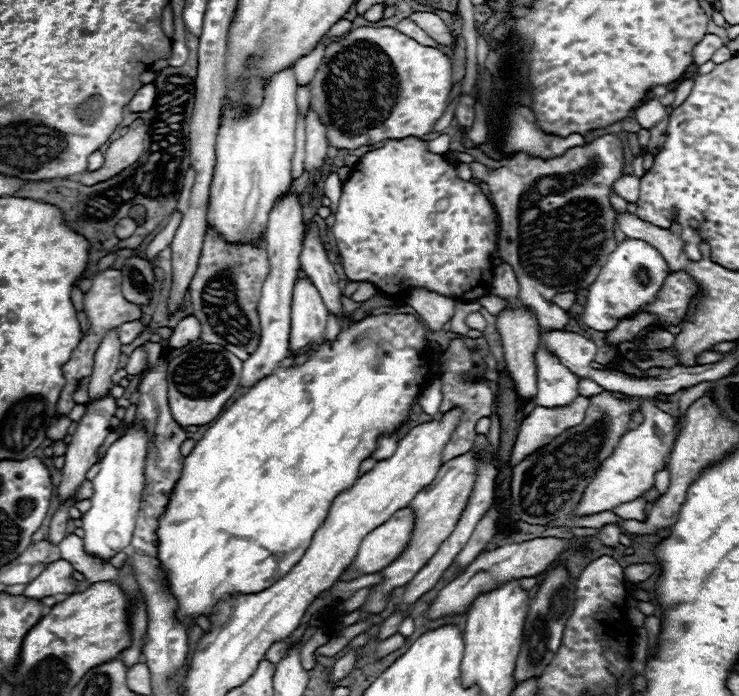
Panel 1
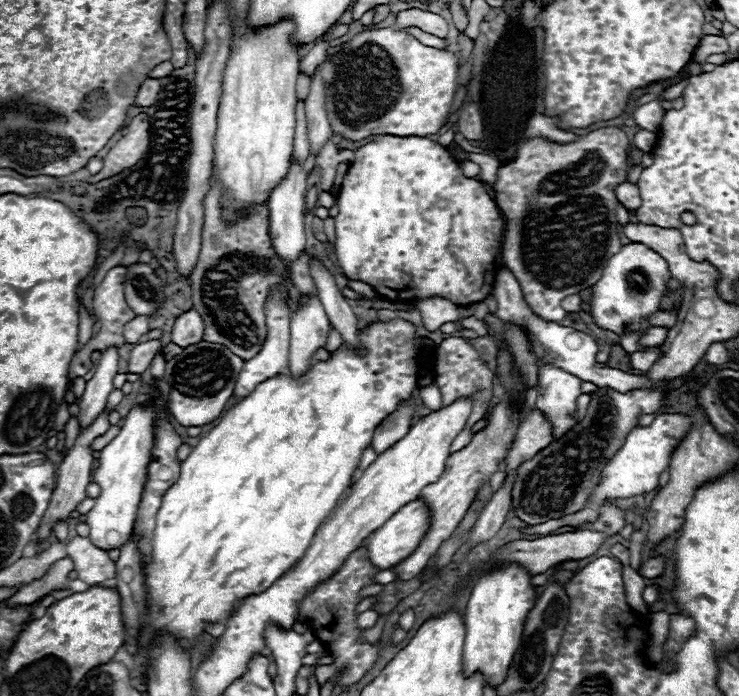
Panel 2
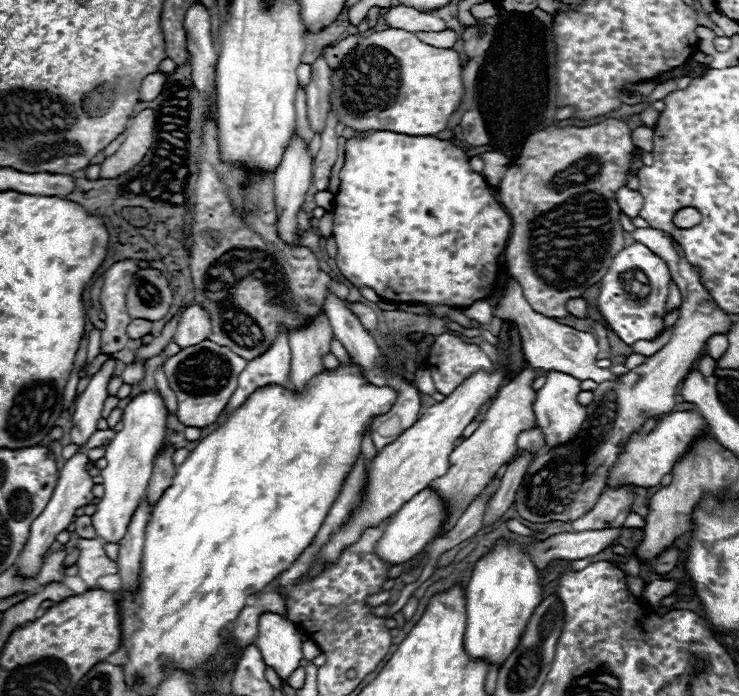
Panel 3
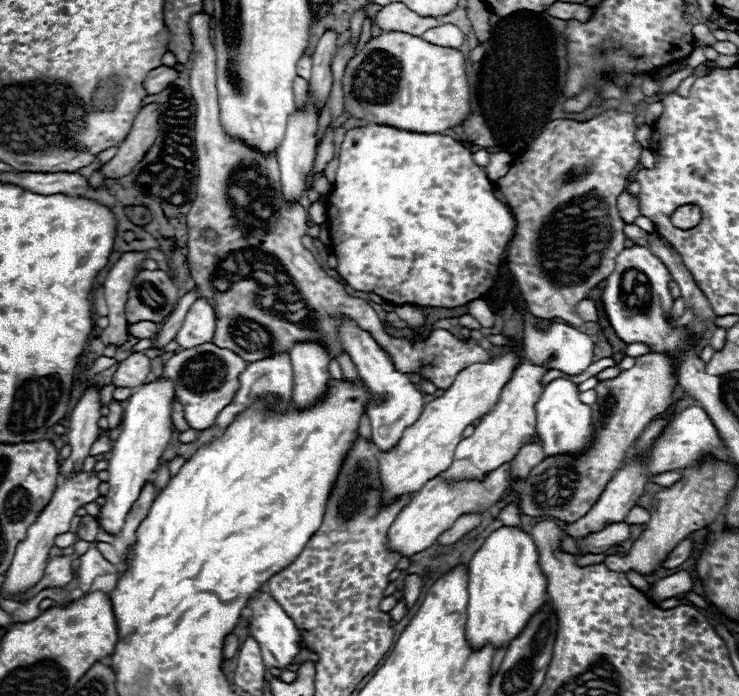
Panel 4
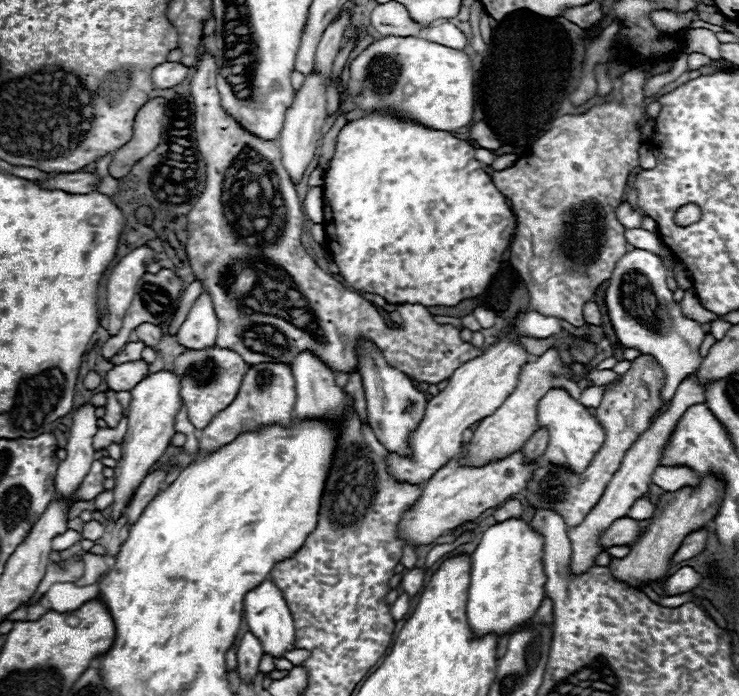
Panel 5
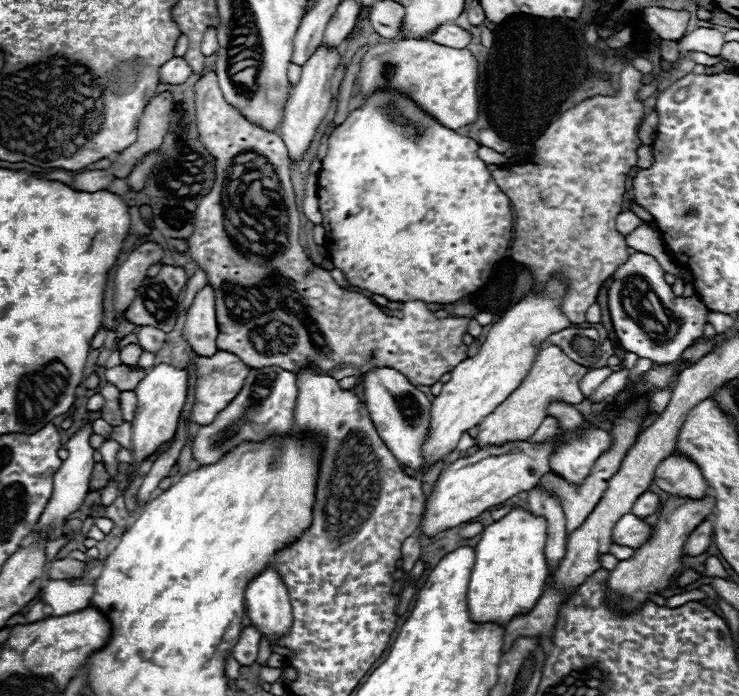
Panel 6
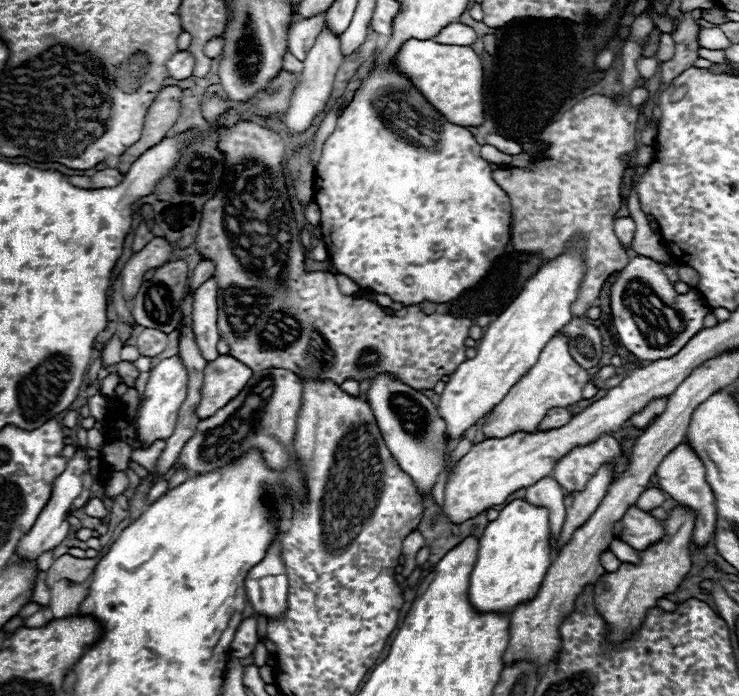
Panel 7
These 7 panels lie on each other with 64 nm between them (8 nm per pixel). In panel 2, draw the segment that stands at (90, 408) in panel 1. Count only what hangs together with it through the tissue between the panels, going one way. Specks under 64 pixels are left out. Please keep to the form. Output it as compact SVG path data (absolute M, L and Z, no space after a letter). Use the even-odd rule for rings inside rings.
M104 408L104 410L96 416L96 420L94 420L86 430L82 430L82 432L78 434L76 444L74 444L74 446L68 450L68 454L64 456L64 460L62 460L62 464L60 464L60 470L58 470L58 480L56 480L56 488L54 488L52 500L50 500L48 510L46 510L46 514L44 514L44 518L42 518L42 524L40 524L40 528L38 528L38 536L40 536L40 538L48 538L50 532L52 532L52 528L54 528L54 524L56 524L56 520L68 520L68 518L70 518L70 512L76 510L76 506L86 498L86 486L88 486L90 480L92 480L92 478L90 478L90 466L92 466L92 460L94 460L90 444L92 444L94 438L104 436L104 434L108 432L108 428L110 428L108 414L110 414L110 412Z

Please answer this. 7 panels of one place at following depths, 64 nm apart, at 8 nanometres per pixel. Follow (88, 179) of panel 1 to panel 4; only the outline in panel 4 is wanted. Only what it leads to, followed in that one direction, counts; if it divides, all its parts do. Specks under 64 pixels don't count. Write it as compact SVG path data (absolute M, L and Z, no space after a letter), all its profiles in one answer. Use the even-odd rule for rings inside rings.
M148 104L144 106L134 122L132 128L128 132L128 136L124 138L124 142L118 146L118 152L112 160L108 160L100 172L106 178L120 178L126 176L148 152L148 148L152 148L156 134L158 134L158 104Z

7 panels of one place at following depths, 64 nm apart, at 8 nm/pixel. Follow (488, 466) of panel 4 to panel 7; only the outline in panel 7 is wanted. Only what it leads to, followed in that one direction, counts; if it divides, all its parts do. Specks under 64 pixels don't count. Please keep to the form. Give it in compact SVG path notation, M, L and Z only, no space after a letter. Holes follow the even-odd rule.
M554 336L538 356L538 362L530 368L530 372L504 396L504 400L490 412L486 418L482 432L486 438L506 438L514 432L534 432L546 412L554 406L570 406L582 400L582 386L588 380L588 372L574 362L568 352L568 344L564 336Z

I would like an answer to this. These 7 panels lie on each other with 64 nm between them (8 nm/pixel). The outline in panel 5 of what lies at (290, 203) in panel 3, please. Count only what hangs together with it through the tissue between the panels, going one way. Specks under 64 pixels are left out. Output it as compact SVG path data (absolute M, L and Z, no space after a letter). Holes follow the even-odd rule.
M310 74L304 80L304 86L300 92L294 94L292 108L288 108L288 116L284 120L284 128L280 132L280 148L282 148L282 164L292 180L292 184L298 184L308 168L308 164L316 156L318 140L322 138L320 128L326 118L326 90L322 86L322 78L318 74Z

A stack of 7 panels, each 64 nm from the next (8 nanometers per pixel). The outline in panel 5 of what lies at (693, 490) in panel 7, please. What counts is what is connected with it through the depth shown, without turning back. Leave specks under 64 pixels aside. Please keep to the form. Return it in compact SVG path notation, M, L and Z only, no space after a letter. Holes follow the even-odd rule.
M658 466L652 474L652 482L662 490L676 490L682 486L696 486L698 474L686 466ZM704 528L688 534L688 536L684 538L684 542L680 544L680 548L676 550L676 554L672 556L672 564L684 562L684 560L700 554L700 552L704 550L704 544L706 544L706 532L704 532Z

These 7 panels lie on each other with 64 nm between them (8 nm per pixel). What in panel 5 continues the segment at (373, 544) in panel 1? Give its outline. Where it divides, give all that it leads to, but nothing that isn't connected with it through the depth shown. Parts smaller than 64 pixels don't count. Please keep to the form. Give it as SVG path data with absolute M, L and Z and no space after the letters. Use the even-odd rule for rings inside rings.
M514 452L512 456L492 462L484 468L460 468L458 462L452 460L422 486L418 502L408 512L404 512L398 524L398 536L404 540L404 544L416 548L422 544L432 544L444 532L456 528L462 522L478 518L488 508L496 508L510 496L522 492L538 466L540 462L524 466L520 452Z

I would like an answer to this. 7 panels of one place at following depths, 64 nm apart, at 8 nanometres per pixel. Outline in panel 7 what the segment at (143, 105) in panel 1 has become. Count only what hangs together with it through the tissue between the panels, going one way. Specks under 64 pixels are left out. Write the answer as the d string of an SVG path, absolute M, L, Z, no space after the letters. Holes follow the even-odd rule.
M188 50L176 52L166 62L166 70L168 70L168 76L176 78L176 80L184 80L184 78L192 76L192 70L194 70L194 58L192 58L192 54Z

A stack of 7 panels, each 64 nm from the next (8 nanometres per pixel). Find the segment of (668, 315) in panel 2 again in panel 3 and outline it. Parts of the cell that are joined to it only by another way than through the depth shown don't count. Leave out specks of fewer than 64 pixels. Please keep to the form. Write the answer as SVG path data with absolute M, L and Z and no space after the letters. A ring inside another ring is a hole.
M671 282L669 285L669 296L666 305L666 313L679 308L682 303L682 297L678 287L674 282Z

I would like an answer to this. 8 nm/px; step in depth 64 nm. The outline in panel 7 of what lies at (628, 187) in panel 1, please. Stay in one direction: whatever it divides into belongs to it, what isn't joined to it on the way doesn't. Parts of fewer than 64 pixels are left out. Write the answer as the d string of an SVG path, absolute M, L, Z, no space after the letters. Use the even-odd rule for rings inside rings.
M632 216L616 218L616 222L614 222L614 230L616 230L616 236L620 236L620 242L624 244L624 248L630 248L630 242L632 242L634 232L636 232L634 218L632 218Z

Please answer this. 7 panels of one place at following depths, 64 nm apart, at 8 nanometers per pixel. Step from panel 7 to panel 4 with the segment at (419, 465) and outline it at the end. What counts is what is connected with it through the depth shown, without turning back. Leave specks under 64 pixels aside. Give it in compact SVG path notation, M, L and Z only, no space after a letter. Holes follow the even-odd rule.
M350 318L342 320L338 328L338 338L344 350L350 354L352 362L356 364L360 378L364 380L364 384L368 384L368 390L378 400L376 406L368 408L368 418L372 424L372 440L380 450L388 450L398 444L404 428L412 426L420 418L422 408L424 408L422 392L416 388L416 384L406 374L394 368L394 364L390 362L386 352L380 348L380 344L366 330L358 328L354 320Z

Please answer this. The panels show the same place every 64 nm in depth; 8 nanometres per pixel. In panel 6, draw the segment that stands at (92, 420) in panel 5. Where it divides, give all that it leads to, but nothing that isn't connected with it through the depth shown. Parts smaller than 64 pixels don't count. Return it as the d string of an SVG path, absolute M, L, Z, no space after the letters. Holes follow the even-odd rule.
M84 422L78 432L68 440L66 444L66 450L68 450L68 458L62 462L62 466L56 470L54 474L54 492L52 492L52 498L50 502L46 504L46 510L42 512L40 516L40 522L36 524L36 528L42 528L42 526L52 526L52 532L48 538L58 538L64 530L64 522L66 522L66 516L74 510L80 508L82 500L86 498L88 494L88 482L90 482L90 474L92 474L92 468L94 468L94 448L90 446L90 436L94 434L92 430L92 422Z

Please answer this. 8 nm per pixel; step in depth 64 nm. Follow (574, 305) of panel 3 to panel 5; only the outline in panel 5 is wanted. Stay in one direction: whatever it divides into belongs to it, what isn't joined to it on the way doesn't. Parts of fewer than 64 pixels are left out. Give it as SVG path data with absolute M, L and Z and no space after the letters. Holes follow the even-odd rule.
M592 300L584 304L584 320L586 320L588 324L596 324L596 326L598 326L598 324L600 324L600 320L602 320L598 306L596 306Z

